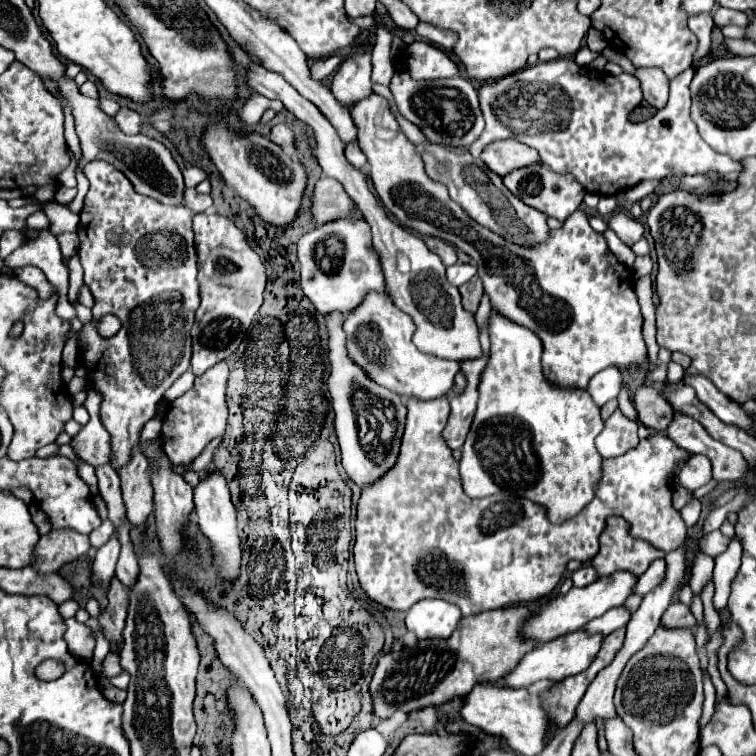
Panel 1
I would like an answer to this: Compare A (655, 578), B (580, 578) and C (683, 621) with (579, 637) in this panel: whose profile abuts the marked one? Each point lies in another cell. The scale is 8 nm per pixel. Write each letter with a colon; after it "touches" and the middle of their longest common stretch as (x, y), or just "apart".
A: apart
B: apart
C: apart

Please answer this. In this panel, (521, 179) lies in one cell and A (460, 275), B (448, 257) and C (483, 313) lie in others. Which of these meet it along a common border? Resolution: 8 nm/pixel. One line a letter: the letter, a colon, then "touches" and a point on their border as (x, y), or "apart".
A: apart
B: apart
C: apart

